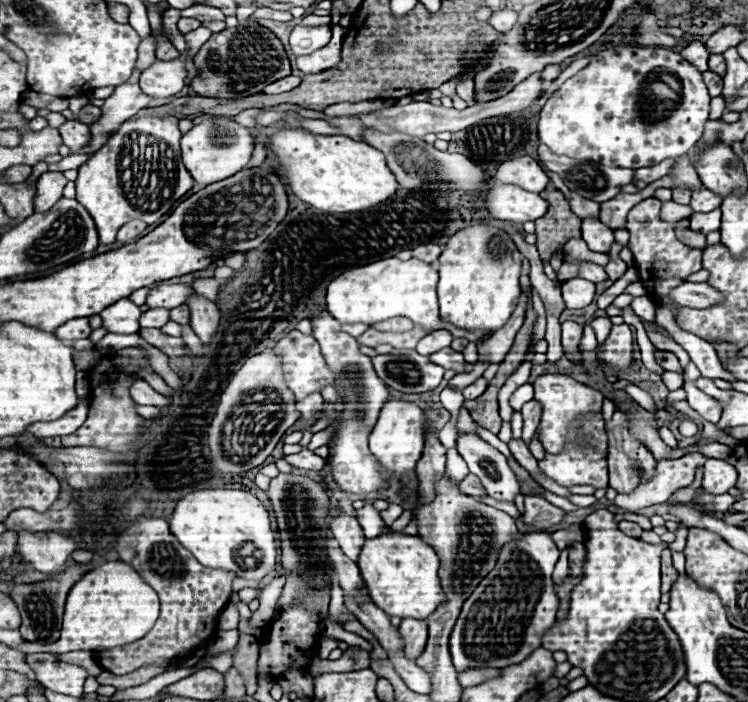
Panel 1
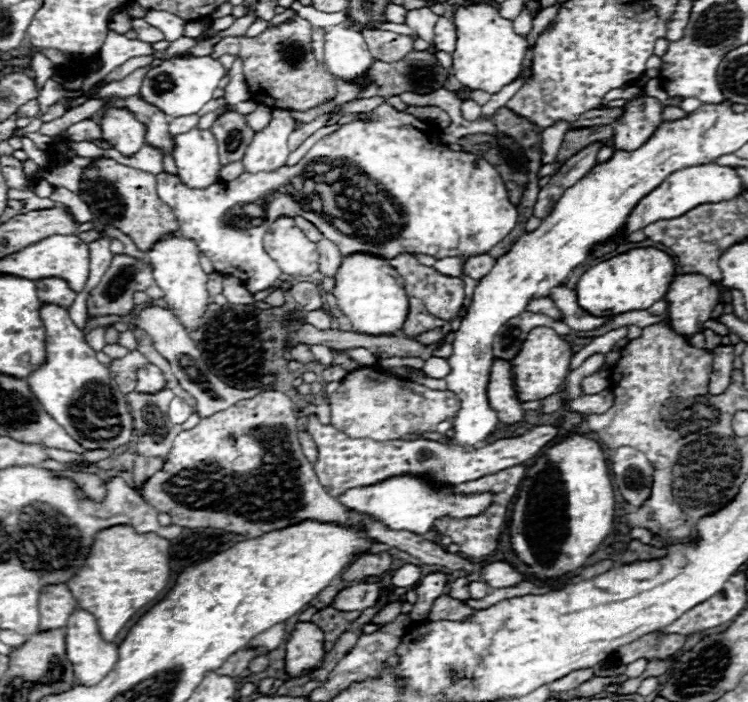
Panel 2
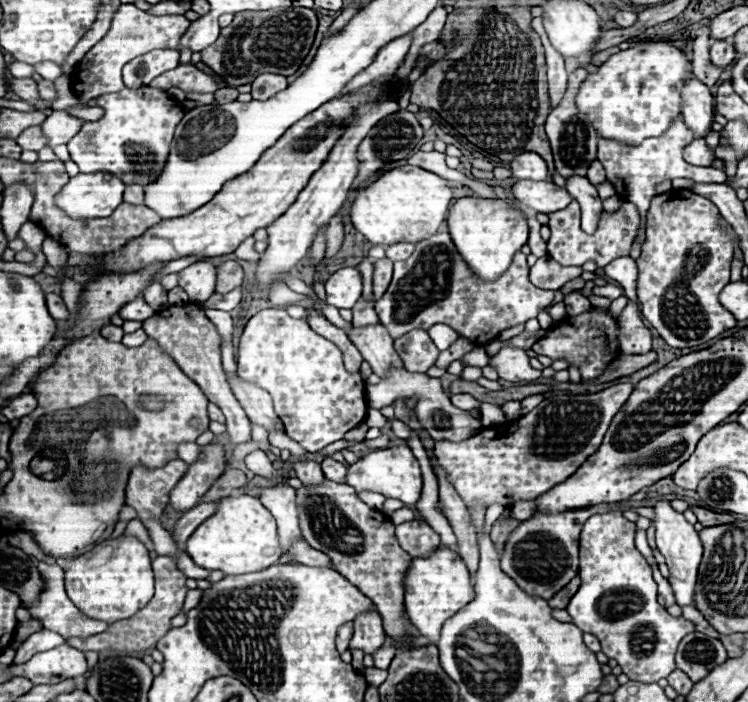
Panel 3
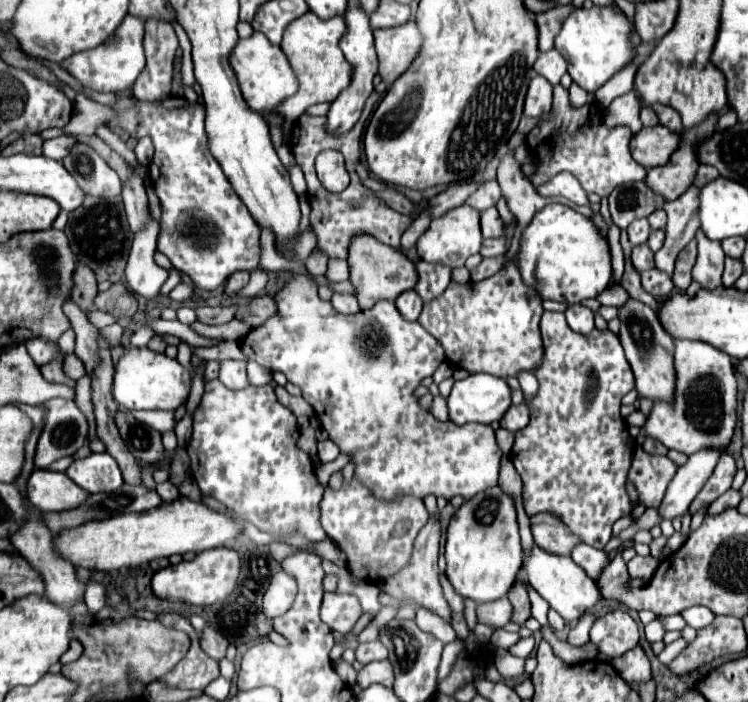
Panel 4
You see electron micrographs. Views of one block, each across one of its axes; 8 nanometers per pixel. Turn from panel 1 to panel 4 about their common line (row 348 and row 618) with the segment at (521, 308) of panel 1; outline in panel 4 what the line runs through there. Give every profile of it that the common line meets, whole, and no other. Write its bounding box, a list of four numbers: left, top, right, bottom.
[476,598,512,628]

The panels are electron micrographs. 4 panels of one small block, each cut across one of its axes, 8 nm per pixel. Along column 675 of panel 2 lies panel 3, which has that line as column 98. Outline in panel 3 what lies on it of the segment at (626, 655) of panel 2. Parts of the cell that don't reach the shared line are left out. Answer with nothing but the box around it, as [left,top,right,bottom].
[68,556,188,658]

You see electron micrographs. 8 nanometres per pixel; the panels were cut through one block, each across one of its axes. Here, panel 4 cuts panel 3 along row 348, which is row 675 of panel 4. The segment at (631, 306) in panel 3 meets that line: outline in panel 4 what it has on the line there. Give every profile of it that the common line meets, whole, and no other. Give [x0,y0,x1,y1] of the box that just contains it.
[612,646,650,682]

